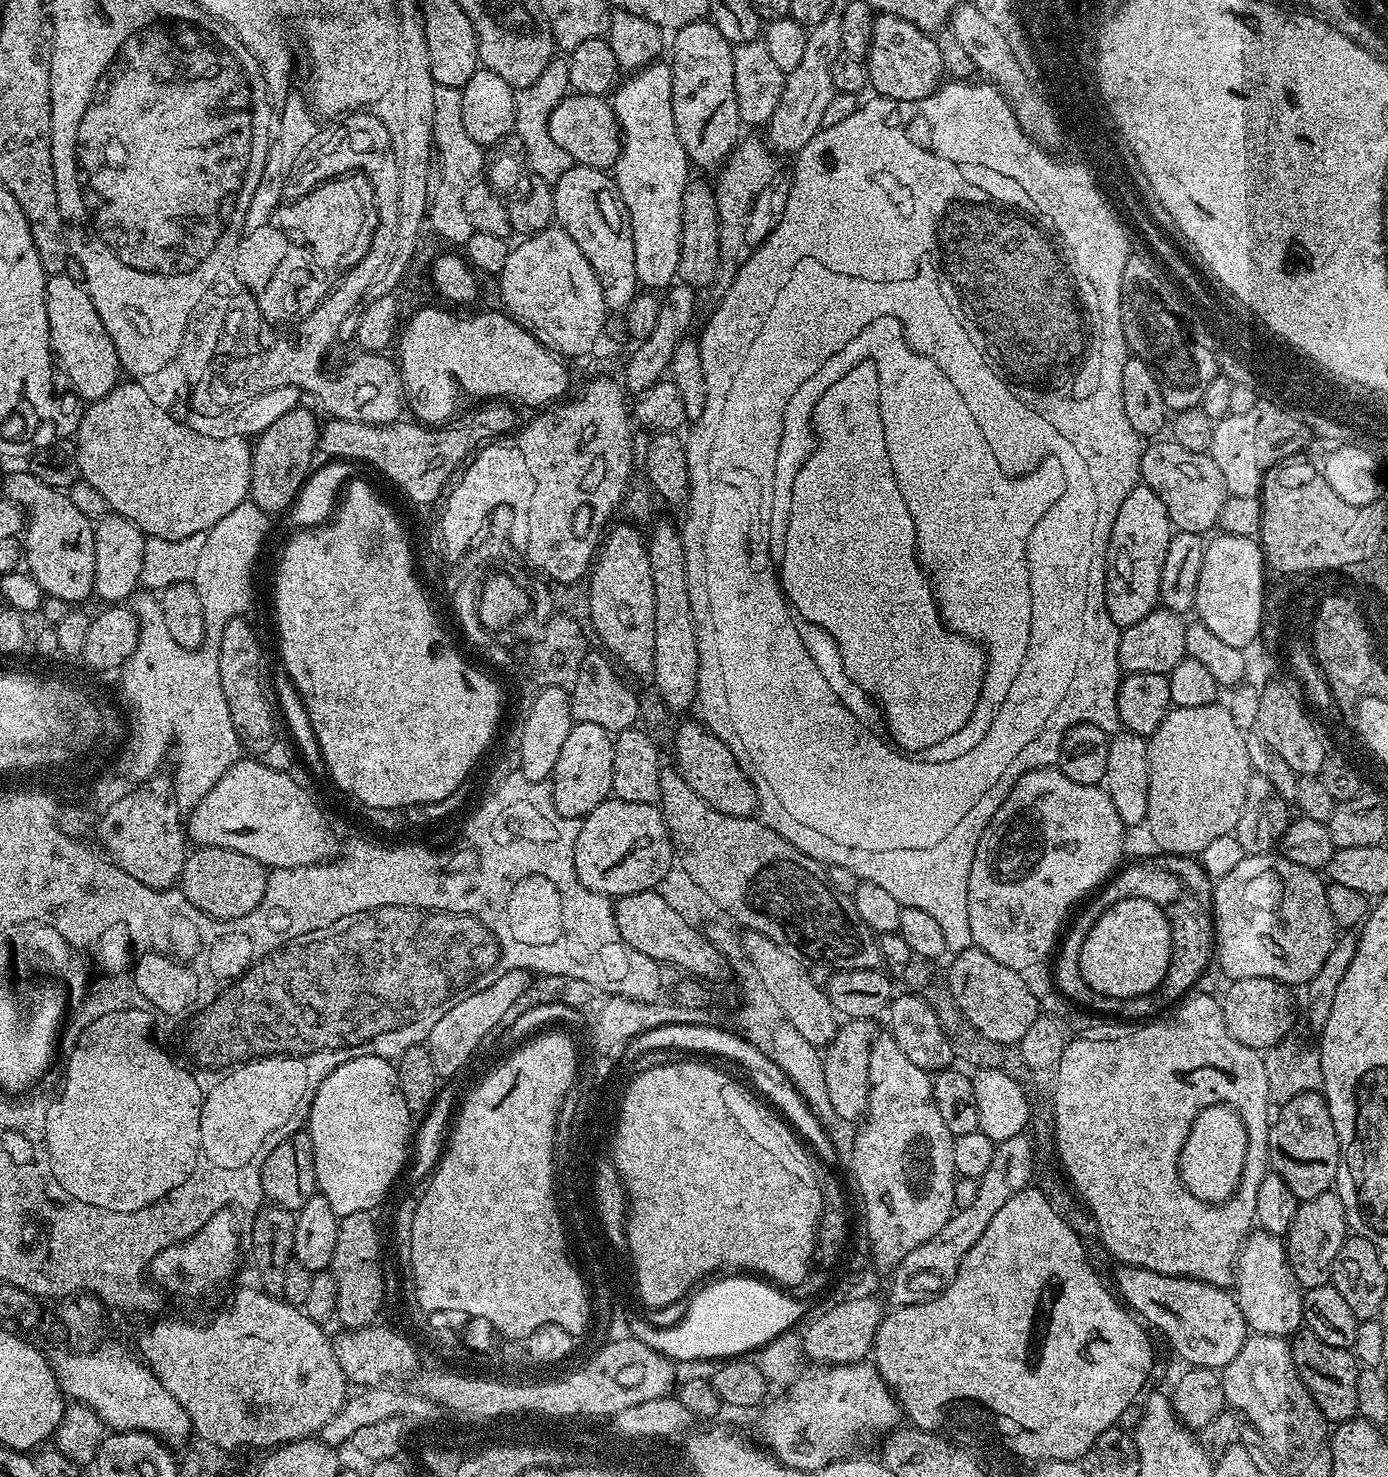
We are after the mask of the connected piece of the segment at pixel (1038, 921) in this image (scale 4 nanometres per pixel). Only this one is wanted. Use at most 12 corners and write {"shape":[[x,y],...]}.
{"shape":[[1022,774],[970,866],[973,945],[1047,961],[1117,871],[1101,785]]}

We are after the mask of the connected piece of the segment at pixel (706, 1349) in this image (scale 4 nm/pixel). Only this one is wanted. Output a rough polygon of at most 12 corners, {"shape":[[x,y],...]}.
{"shape":[[744,1274],[705,1283],[677,1324],[627,1331],[673,1362],[736,1358],[789,1331],[801,1301]]}

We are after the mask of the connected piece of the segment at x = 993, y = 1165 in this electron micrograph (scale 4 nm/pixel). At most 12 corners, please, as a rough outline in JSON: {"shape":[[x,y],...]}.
{"shape":[[1033,1141],[997,1143],[974,1203],[900,1263],[891,1296],[931,1300],[1014,1194],[1033,1183]]}

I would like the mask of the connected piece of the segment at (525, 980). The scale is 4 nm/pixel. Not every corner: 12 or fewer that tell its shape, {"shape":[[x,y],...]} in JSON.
{"shape":[[510,970],[446,1010],[427,1038],[434,1070],[456,1068],[530,981]]}

